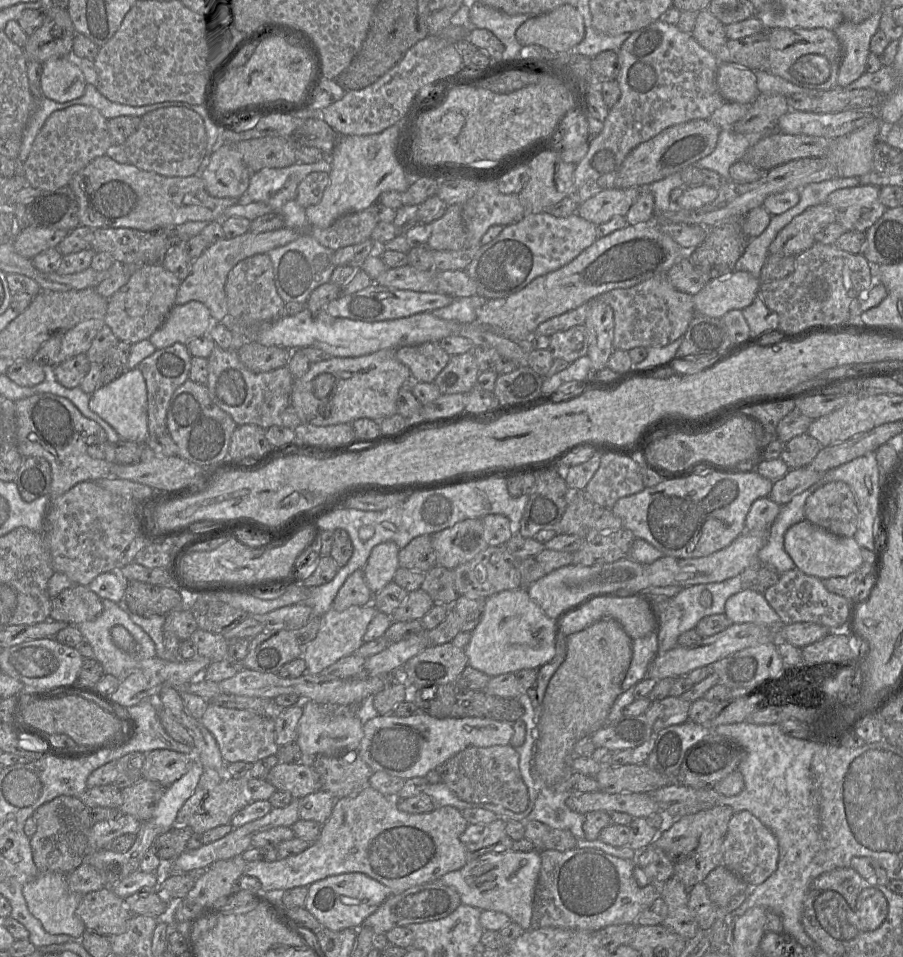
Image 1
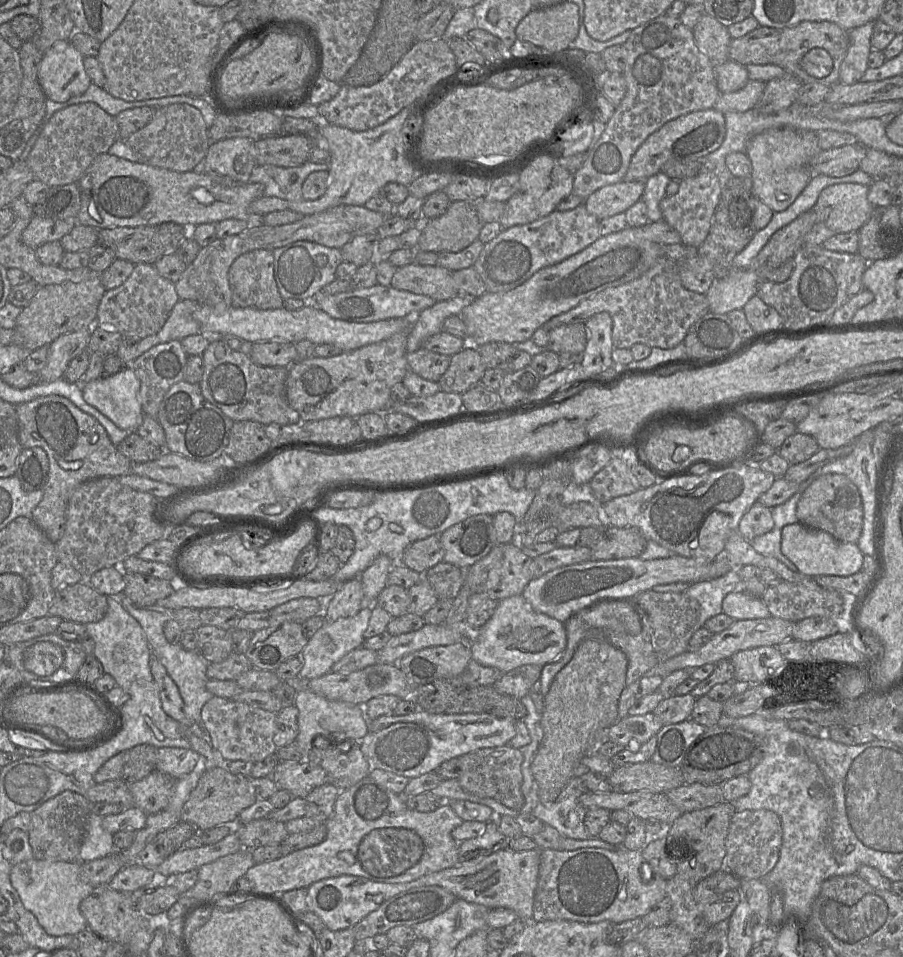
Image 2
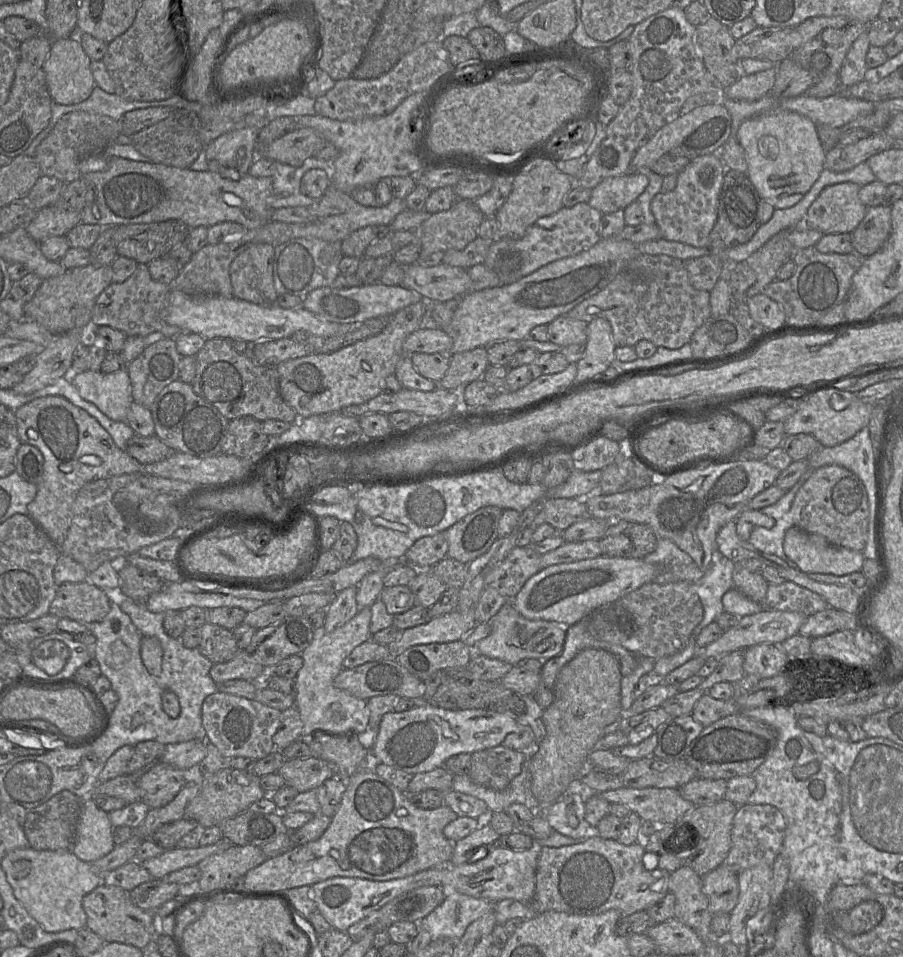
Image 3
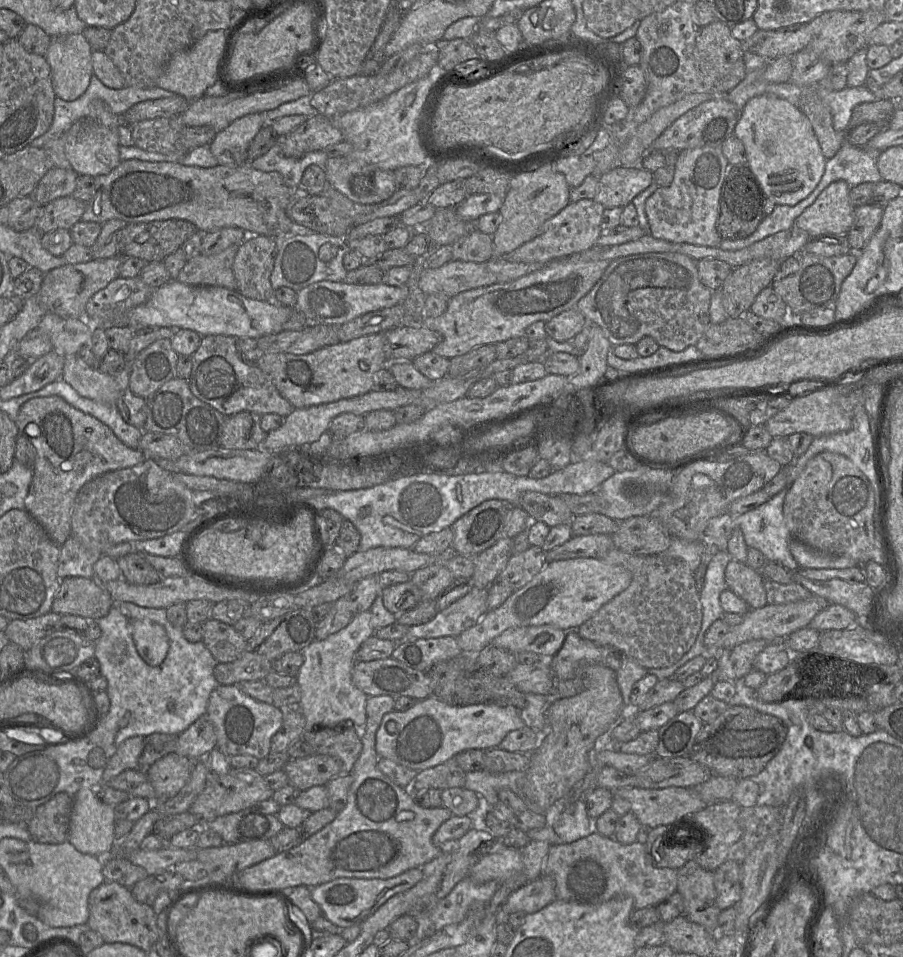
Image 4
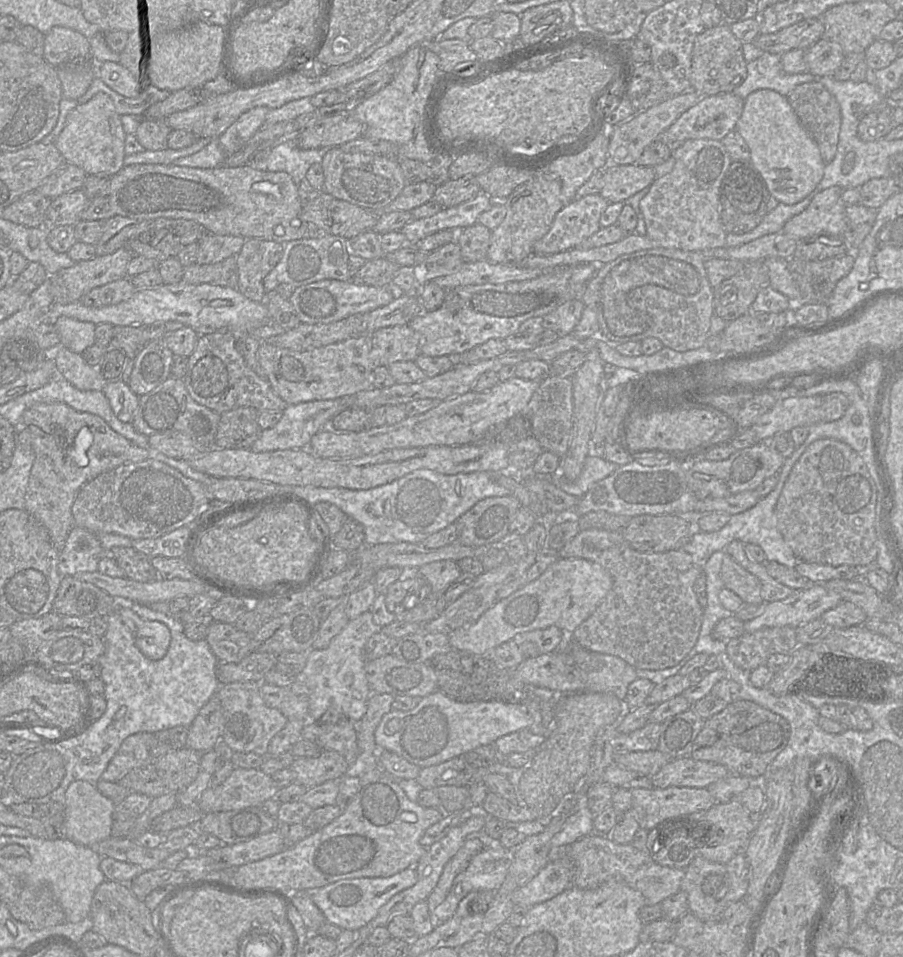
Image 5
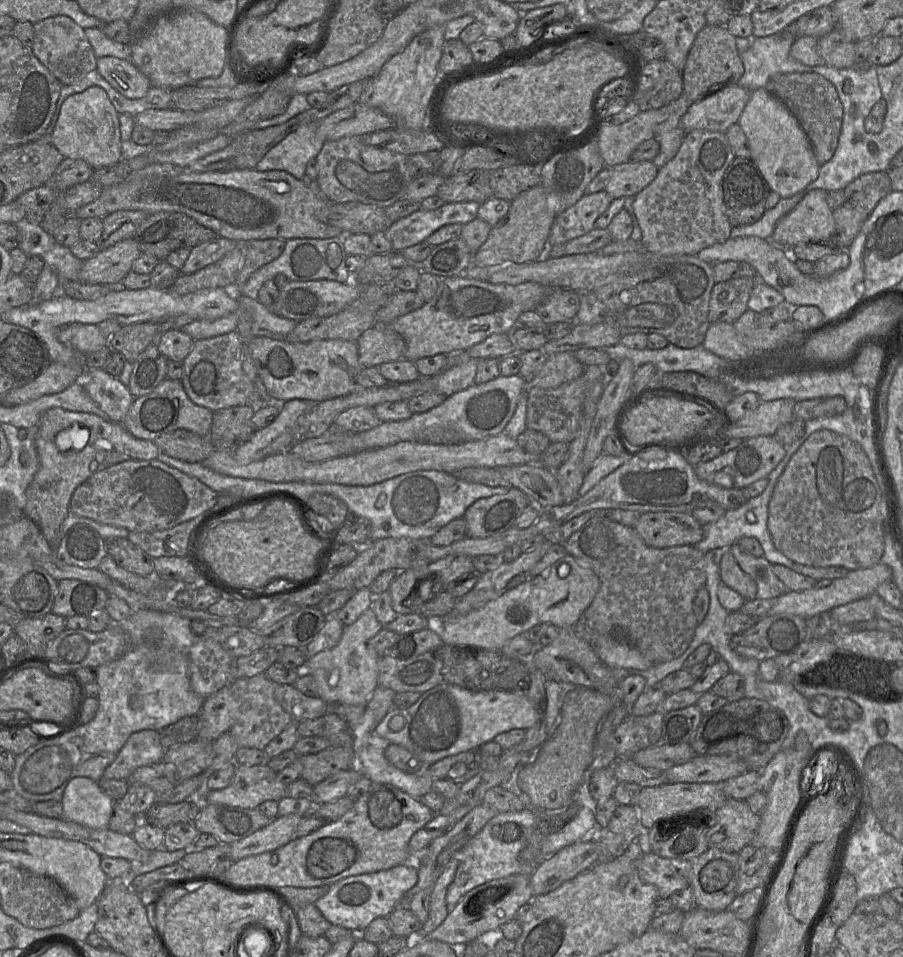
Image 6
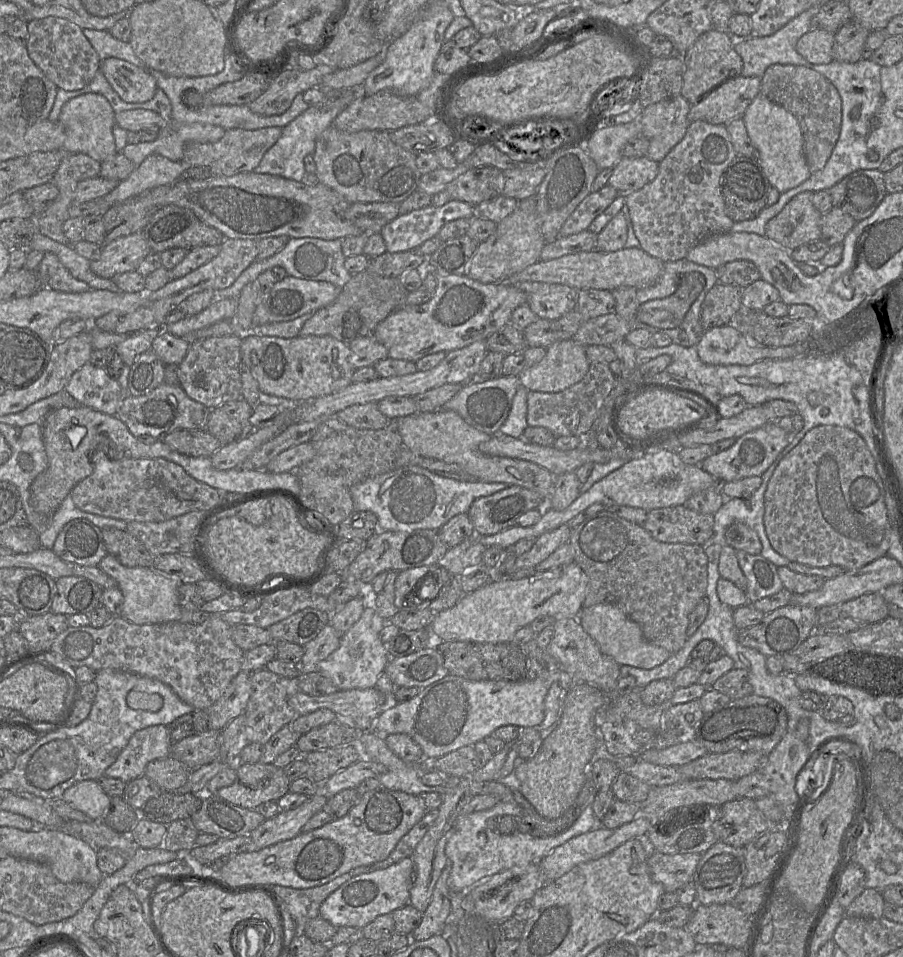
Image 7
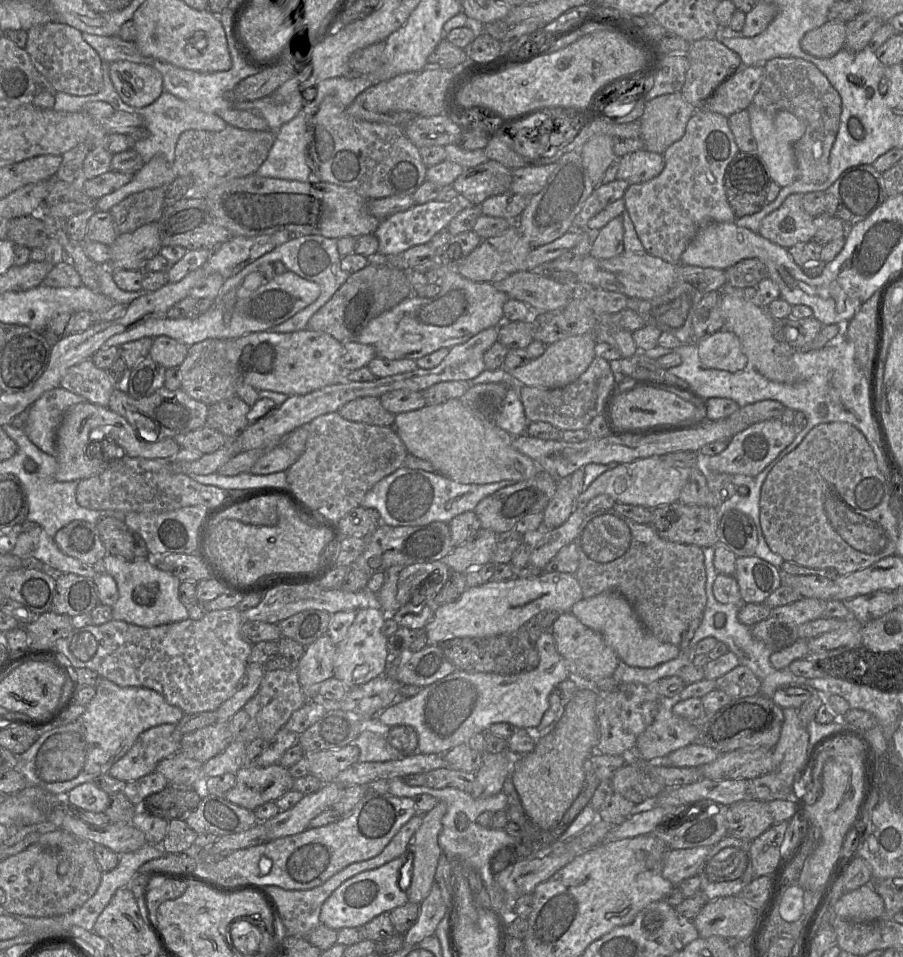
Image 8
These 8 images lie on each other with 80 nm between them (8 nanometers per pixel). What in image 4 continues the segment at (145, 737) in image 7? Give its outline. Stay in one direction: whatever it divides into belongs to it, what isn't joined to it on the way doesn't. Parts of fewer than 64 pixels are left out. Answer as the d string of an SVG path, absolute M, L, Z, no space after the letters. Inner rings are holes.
M143 736L126 739L111 757L102 776L102 783L108 783L112 778L129 769L139 769L139 757L144 748Z

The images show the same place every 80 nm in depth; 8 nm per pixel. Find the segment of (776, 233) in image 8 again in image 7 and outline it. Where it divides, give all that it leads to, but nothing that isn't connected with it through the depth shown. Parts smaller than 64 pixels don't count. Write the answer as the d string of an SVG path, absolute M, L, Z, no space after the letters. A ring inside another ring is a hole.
M805 191L794 196L779 214L767 222L766 237L786 250L819 240L822 214L813 205L813 194Z

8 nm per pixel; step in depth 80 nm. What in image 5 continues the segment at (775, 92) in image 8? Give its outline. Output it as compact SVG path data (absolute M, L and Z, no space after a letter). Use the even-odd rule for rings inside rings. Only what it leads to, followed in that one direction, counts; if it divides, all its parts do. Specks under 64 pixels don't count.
M812 81L798 85L788 94L787 100L802 126L816 141L823 162L825 164L830 163L837 151L842 122L840 105L834 95L819 81Z

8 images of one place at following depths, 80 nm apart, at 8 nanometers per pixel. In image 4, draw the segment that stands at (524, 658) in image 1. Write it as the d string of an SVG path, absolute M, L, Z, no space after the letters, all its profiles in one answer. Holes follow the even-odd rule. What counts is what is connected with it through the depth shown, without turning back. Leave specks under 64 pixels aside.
M553 625L513 627L493 639L491 644L514 654L529 651L551 658L563 646L566 634L567 631Z

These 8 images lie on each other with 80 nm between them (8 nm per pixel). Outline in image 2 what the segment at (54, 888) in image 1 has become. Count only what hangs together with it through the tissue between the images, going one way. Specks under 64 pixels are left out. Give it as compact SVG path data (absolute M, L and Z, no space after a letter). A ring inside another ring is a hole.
M32 858L14 865L10 880L24 907L51 936L77 935L88 928L80 903L94 889L82 880L81 862L43 861Z

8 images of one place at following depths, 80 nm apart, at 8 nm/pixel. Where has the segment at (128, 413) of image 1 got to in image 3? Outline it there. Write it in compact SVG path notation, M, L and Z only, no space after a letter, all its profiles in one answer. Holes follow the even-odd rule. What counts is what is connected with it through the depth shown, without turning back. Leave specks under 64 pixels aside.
M87 370L70 375L71 382L78 389L80 396L93 403L107 417L115 421L125 421L128 410L134 402L132 397L132 385L128 370L121 370L112 373Z

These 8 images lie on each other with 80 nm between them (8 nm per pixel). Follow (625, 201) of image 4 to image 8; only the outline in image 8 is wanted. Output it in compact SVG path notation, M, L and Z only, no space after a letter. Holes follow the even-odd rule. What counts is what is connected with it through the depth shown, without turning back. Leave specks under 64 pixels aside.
M645 148L626 154L619 159L616 179L632 184L639 184L658 176L664 169L662 154L650 152Z

